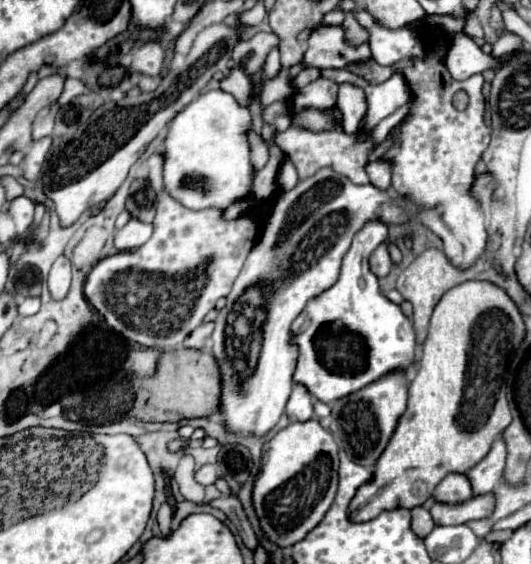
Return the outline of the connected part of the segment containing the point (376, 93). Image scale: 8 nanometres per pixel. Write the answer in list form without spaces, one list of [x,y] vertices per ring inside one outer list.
[[[341,72],[337,82],[341,84],[343,78],[347,78],[347,82],[353,82],[357,86],[361,86],[367,94],[369,112],[367,112],[365,124],[363,124],[365,130],[371,130],[373,126],[377,126],[383,118],[393,114],[400,105],[406,102],[405,86],[407,84],[398,72],[394,73],[389,80],[381,82],[381,84],[369,84],[369,82],[365,82],[365,78],[361,78],[353,72]]]

